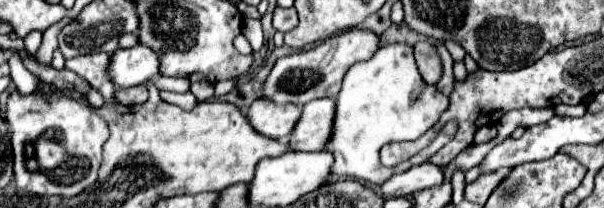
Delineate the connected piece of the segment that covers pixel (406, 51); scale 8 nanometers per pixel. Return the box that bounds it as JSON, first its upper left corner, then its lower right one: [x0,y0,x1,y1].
[325,45,449,183]

